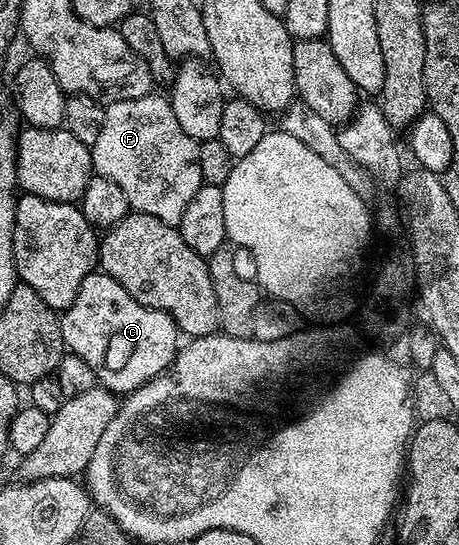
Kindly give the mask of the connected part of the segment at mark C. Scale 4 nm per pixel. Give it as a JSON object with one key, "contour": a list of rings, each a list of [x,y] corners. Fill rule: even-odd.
{"contour":[[[101,272],[88,275],[84,284],[80,284],[76,300],[72,300],[70,307],[61,311],[60,321],[67,351],[80,356],[80,360],[92,368],[95,379],[118,396],[131,394],[151,378],[167,373],[173,367],[180,349],[180,331],[168,312],[140,304],[119,282]]]}

